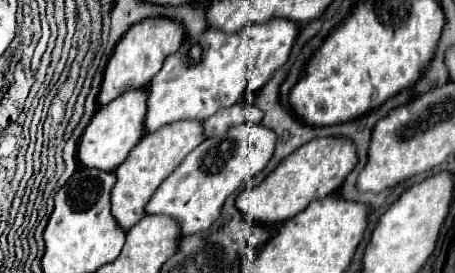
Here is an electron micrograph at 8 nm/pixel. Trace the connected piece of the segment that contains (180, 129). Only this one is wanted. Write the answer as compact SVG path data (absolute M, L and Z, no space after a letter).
M178 121L154 133L146 133L128 153L126 161L114 171L116 183L112 187L112 215L124 231L144 217L144 205L150 201L150 195L154 195L162 179L166 179L166 175L170 175L170 171L174 171L174 167L178 167L178 163L182 163L182 159L198 147L198 143L202 143L202 137L202 123Z

